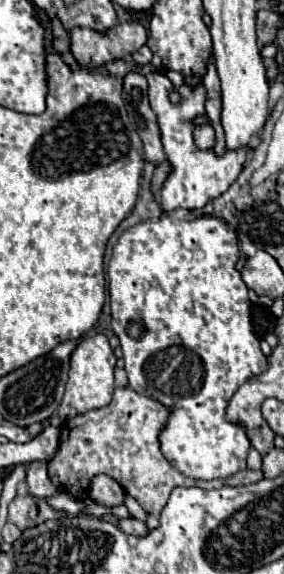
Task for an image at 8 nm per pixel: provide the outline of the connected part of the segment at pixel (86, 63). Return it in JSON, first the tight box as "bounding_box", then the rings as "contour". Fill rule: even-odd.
{"bounding_box":[71,21,147,67],"contour":[[[137,21],[117,23],[107,33],[87,27],[71,29],[71,53],[83,67],[97,67],[137,51],[147,43],[147,31]]]}

